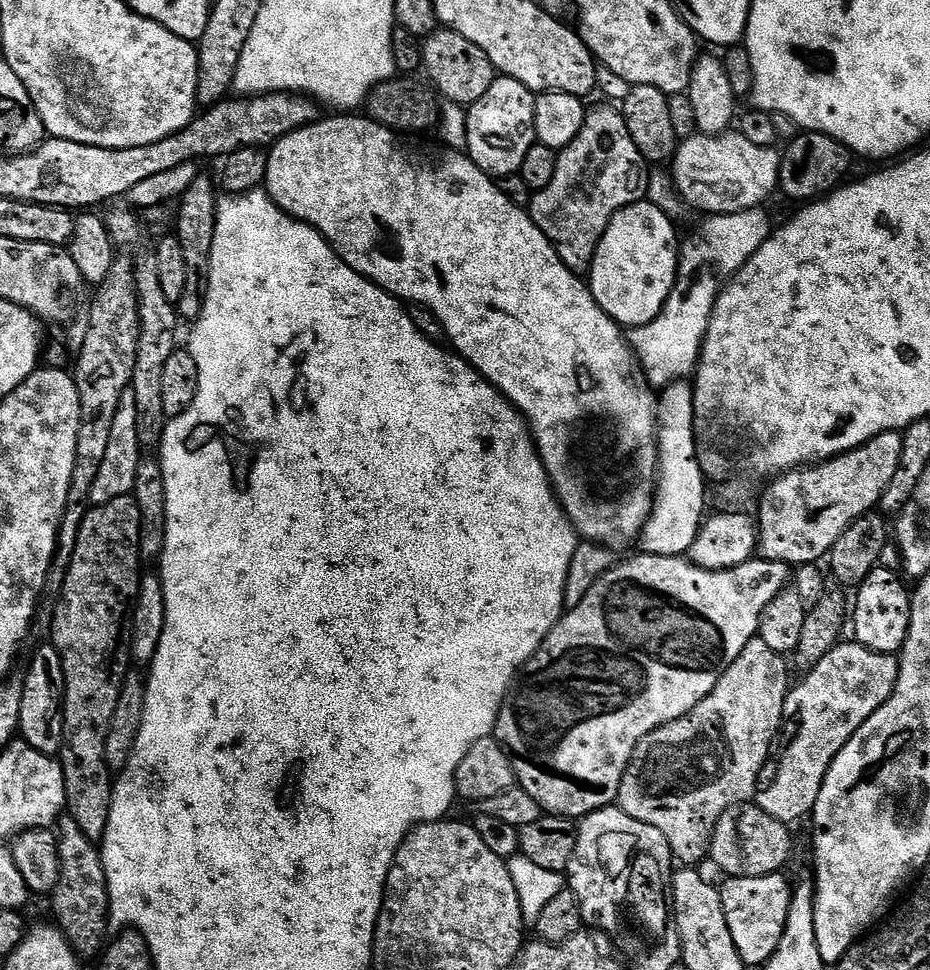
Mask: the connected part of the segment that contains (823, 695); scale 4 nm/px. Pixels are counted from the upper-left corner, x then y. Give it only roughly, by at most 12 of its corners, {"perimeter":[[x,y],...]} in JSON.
{"perimeter":[[840,642],[790,692],[800,711],[756,807],[811,813],[846,742],[892,697],[897,657]]}

